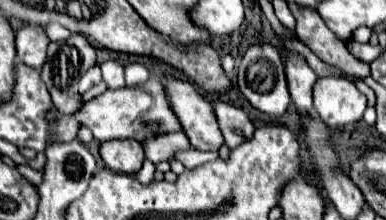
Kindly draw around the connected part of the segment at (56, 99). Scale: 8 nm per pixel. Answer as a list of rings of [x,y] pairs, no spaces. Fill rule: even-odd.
[[[71,34],[67,40],[61,42],[51,42],[49,50],[47,50],[47,60],[41,68],[41,78],[51,94],[51,100],[55,104],[55,108],[61,114],[75,114],[77,108],[81,108],[81,98],[77,92],[77,84],[79,78],[97,64],[97,54],[95,48],[91,46],[91,42],[83,36],[83,34]]]

